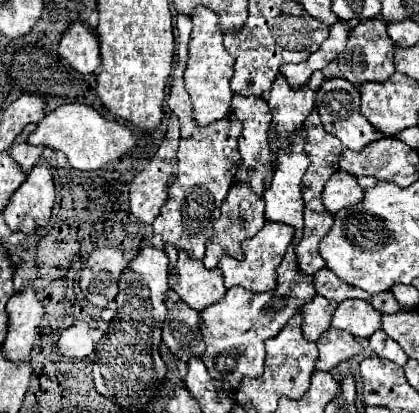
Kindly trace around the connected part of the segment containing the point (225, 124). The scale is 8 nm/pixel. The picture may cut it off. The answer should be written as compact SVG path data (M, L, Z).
M176 17L178 29L178 47L174 63L174 79L170 87L168 107L180 119L180 149L178 149L178 175L172 187L168 189L168 201L162 205L160 215L154 219L154 233L162 235L164 245L174 245L178 251L184 251L188 257L202 261L206 251L206 241L214 237L214 221L220 217L220 205L232 187L232 165L240 161L236 149L238 137L242 133L242 123L229 112L224 119L214 121L206 127L196 125L192 101L184 89L184 71L188 61L188 41L192 31L192 21L188 17Z

